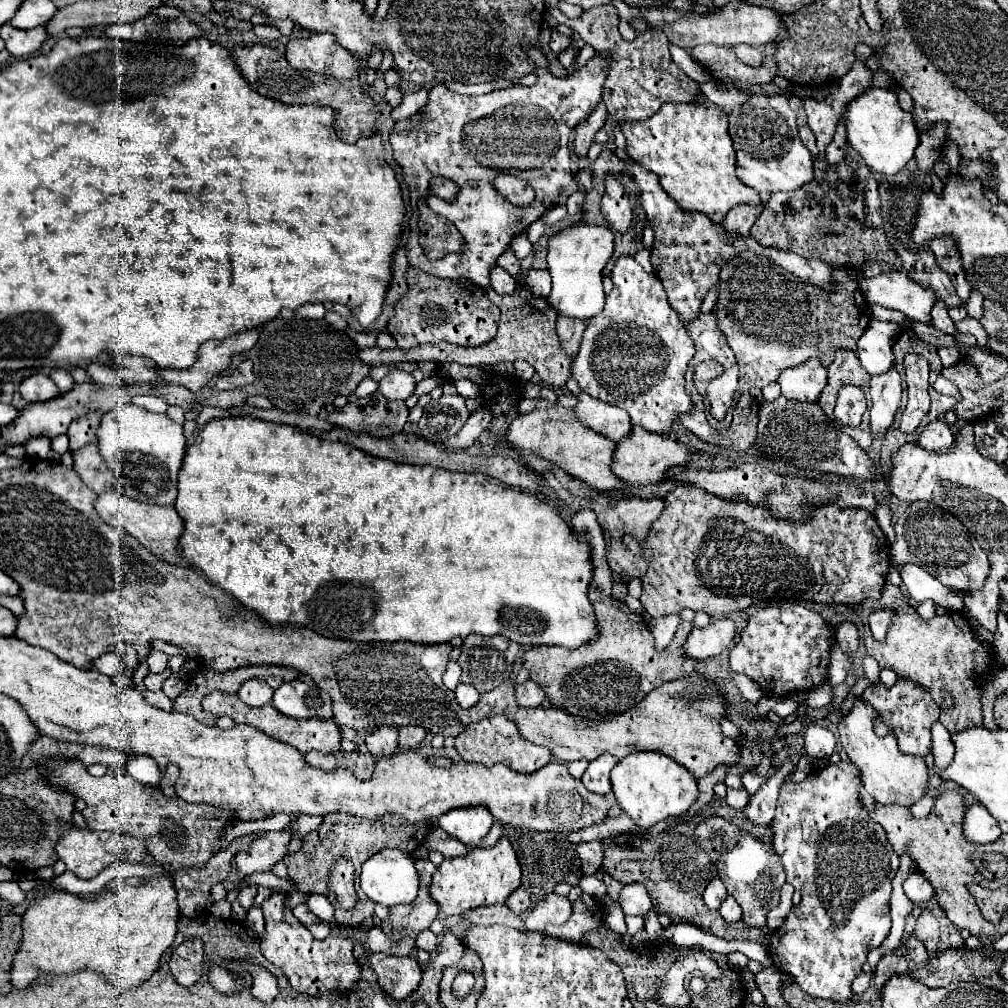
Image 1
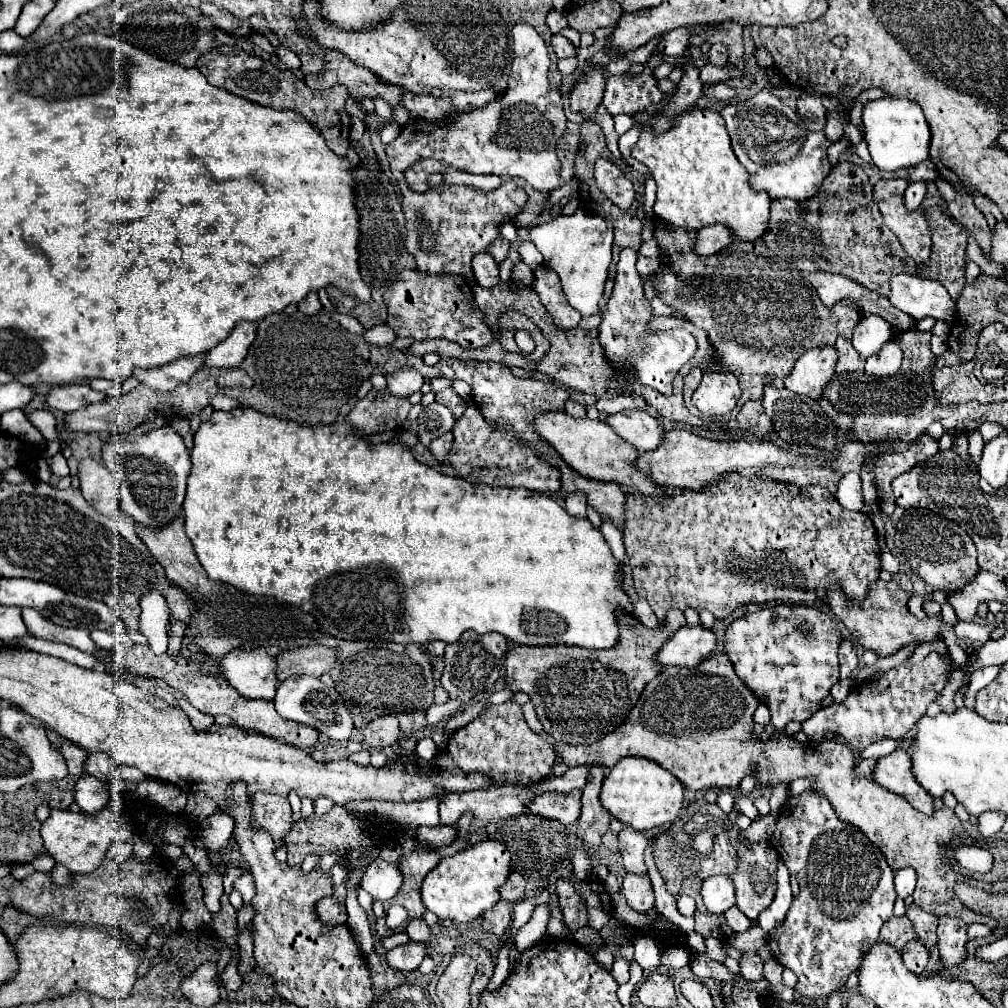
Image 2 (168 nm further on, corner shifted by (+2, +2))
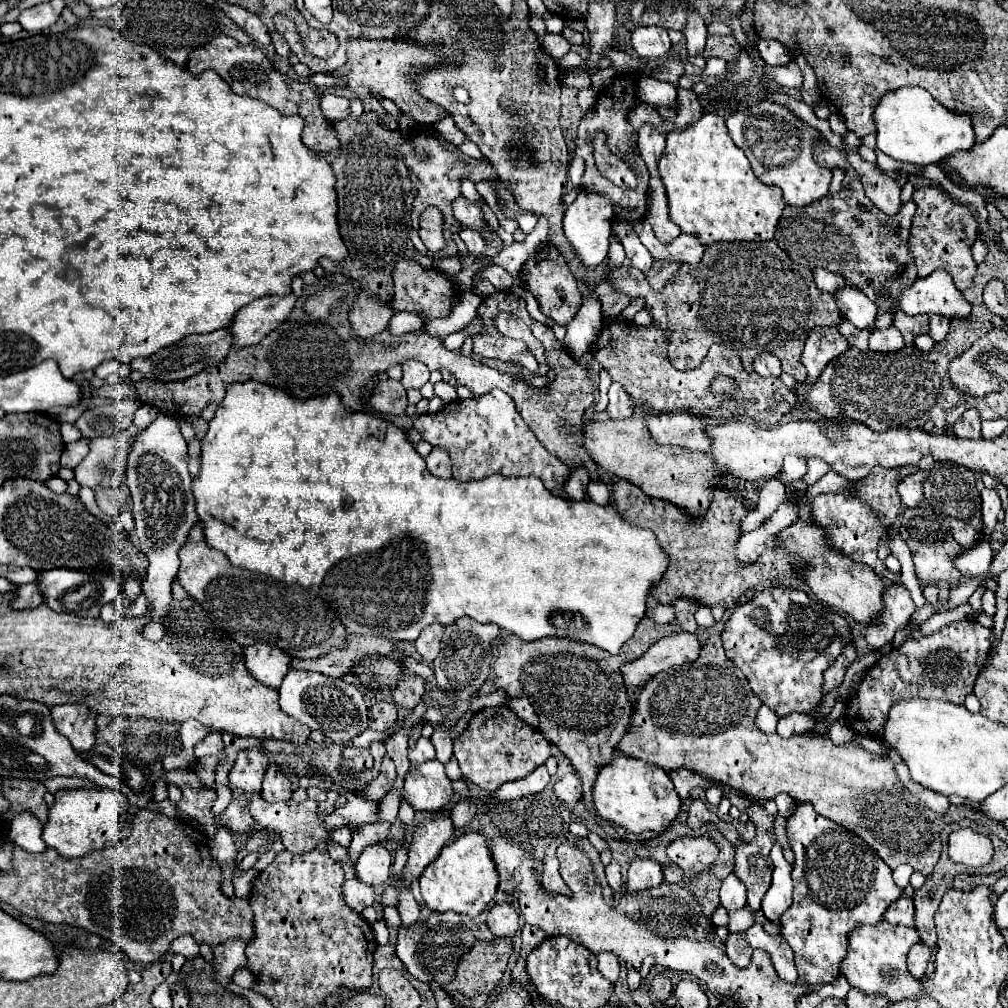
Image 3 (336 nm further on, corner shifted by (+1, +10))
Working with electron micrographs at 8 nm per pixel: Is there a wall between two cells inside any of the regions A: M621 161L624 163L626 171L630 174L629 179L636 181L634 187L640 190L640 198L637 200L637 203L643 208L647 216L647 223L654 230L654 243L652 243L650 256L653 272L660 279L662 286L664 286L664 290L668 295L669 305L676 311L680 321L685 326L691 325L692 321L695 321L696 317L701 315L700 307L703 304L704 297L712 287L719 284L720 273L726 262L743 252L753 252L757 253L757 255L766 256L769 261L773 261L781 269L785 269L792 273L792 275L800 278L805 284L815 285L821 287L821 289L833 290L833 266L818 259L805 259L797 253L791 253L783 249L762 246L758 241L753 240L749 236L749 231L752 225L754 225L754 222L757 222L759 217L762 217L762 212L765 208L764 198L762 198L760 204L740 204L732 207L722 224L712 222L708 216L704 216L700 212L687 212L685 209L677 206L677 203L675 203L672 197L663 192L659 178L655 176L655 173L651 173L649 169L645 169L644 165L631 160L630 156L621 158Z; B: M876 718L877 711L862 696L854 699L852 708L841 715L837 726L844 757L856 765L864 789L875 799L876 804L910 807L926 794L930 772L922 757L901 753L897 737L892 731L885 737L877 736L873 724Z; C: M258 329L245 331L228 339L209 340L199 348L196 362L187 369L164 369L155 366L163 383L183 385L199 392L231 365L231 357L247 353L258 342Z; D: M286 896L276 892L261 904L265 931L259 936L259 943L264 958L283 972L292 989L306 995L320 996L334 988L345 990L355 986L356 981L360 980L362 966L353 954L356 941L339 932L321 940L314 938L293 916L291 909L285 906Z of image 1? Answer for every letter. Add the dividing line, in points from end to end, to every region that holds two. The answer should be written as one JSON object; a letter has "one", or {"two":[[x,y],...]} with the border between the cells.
{"A":{"two":[[722,224],[730,234],[748,236]]},"B":"one","C":"one","D":"one"}

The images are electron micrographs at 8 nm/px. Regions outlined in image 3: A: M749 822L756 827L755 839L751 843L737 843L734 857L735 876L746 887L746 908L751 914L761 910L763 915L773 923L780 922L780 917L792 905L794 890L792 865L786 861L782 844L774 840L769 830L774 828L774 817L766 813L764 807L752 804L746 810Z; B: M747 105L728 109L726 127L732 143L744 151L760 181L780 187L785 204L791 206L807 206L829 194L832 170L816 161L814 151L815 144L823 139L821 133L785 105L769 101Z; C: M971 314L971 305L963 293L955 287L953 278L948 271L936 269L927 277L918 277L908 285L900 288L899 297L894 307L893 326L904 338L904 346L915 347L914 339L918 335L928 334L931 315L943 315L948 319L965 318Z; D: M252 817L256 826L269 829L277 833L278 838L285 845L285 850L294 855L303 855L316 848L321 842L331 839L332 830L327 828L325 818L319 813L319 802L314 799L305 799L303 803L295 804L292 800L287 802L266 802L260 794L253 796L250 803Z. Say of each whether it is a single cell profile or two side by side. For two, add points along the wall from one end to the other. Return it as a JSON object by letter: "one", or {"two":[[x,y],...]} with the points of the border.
{"A":{"two":[[774,840],[769,852],[773,866],[771,885],[762,897],[760,909]]},"B":"one","C":{"two":[[894,311],[902,311],[909,315],[925,313],[929,316]]},"D":"one"}

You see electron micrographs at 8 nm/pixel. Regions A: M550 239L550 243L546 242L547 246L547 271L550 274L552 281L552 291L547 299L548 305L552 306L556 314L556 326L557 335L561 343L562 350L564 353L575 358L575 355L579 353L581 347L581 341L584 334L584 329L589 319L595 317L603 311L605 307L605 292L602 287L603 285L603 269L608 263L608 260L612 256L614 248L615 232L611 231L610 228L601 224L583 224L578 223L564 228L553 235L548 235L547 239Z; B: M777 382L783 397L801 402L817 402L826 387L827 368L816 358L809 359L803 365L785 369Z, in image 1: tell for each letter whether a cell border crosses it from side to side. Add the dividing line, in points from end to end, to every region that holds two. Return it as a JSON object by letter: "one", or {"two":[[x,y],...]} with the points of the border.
{"A":{"two":[[556,315],[562,314],[587,321]]},"B":"one"}

